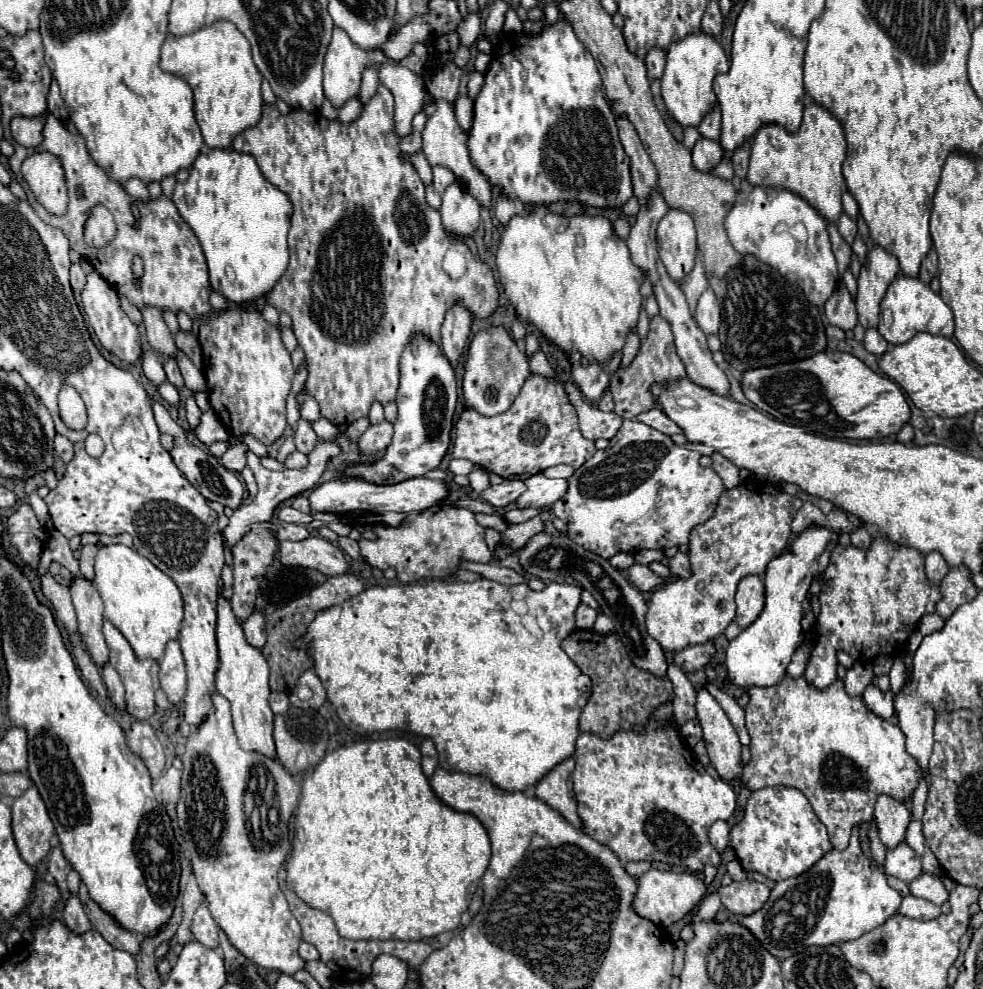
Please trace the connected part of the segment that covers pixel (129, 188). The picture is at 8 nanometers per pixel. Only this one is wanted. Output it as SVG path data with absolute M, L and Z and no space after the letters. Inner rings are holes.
M130 178L128 182L124 182L124 188L126 188L126 192L130 194L130 196L134 196L134 198L138 198L138 200L144 200L144 202L148 202L148 190L146 190L146 184L144 182L140 182L138 178Z

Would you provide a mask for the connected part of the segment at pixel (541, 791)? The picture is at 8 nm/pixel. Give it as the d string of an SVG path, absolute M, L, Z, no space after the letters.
M574 756L560 762L556 768L552 768L538 784L536 784L536 796L558 810L572 826L582 828L582 822L576 814L576 798L572 792L572 780L570 774L574 770L576 762Z

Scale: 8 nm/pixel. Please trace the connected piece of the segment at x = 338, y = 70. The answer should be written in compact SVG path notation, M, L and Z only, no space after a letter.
M334 28L332 42L324 56L324 96L334 108L354 98L360 88L360 76L372 62L388 60L382 52L366 52L358 48L344 30Z

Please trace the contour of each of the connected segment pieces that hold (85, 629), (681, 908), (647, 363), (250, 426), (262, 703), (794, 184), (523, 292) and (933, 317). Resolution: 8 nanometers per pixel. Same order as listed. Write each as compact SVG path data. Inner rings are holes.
M74 578L72 586L72 602L78 614L78 638L82 640L82 644L86 646L90 658L94 660L94 664L100 668L104 666L104 662L108 662L108 646L104 642L104 634L102 634L102 612L104 612L104 604L100 594L94 590L90 580L80 580Z
M650 868L644 876L638 880L638 894L634 898L634 910L648 918L654 924L662 924L664 928L672 926L680 918L684 918L690 910L694 910L700 900L706 896L706 884L702 878L690 872L662 872L656 868Z
M654 316L650 320L650 330L646 340L640 344L640 350L636 354L636 358L632 360L630 366L626 368L618 368L616 374L612 374L610 378L610 390L614 396L614 412L620 418L634 418L636 414L654 408L654 396L648 392L652 382L664 382L664 380L678 380L684 378L686 370L680 362L680 358L676 356L676 348L674 348L674 336L670 330L670 324L662 318L662 316Z
M226 310L216 316L210 316L200 324L200 344L204 354L204 376L208 386L208 400L222 424L228 428L232 436L240 436L244 432L258 438L262 444L270 446L276 442L286 430L286 398L294 380L294 366L290 360L290 352L284 348L280 340L280 332L274 324L266 322L260 312L244 312L244 310Z
M222 596L218 598L216 640L218 640L218 654L220 654L220 668L216 672L216 690L232 706L234 730L236 730L240 746L244 746L244 750L248 750L248 754L262 754L268 758L276 758L276 746L274 746L274 738L272 738L274 714L268 706L268 696L270 696L268 664L266 664L262 652L252 648L246 642L246 638L242 634L242 626L238 624L236 616L232 614L230 602L226 602Z
M820 104L804 110L802 130L790 134L782 126L766 124L752 138L750 168L746 180L752 186L786 188L808 200L828 222L836 224L842 214L842 162L846 158L846 138L840 122Z
M528 206L526 212L524 216L510 218L498 244L496 268L504 294L516 312L532 322L552 344L566 352L578 350L584 364L592 360L604 362L622 350L628 330L636 328L642 306L640 282L644 280L644 272L632 264L626 242L614 234L610 220L602 216L566 218L550 212L546 206Z
M898 274L882 300L882 316L880 316L878 330L892 346L908 342L918 332L930 332L930 334L950 338L954 334L954 314L944 304L944 300L930 290L928 284L920 282L918 278L908 278L904 274ZM888 312L892 316L890 322L888 322Z

